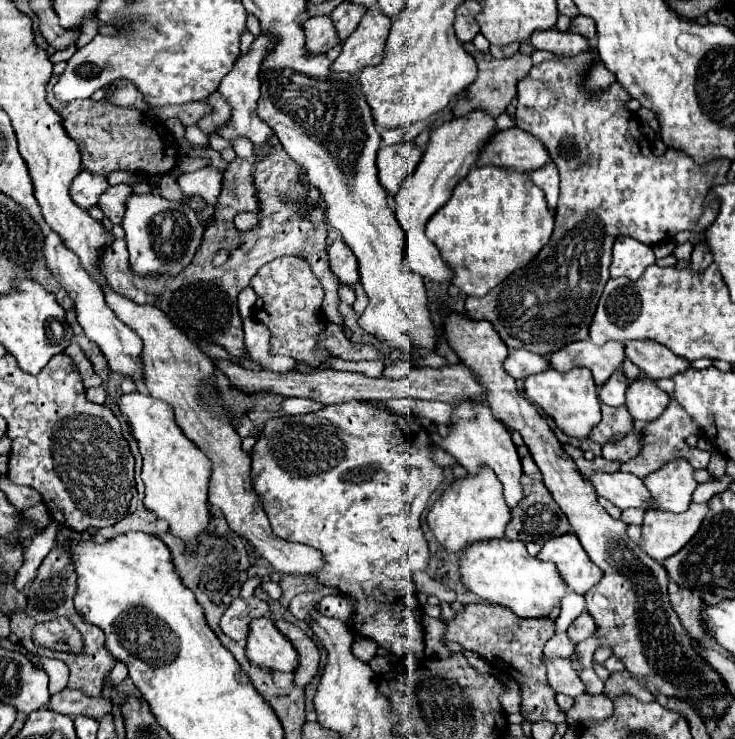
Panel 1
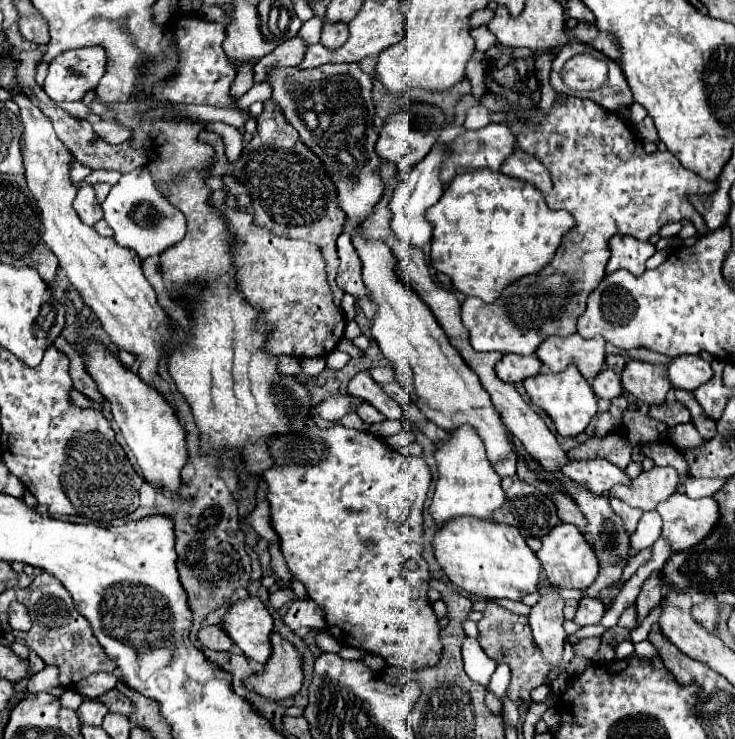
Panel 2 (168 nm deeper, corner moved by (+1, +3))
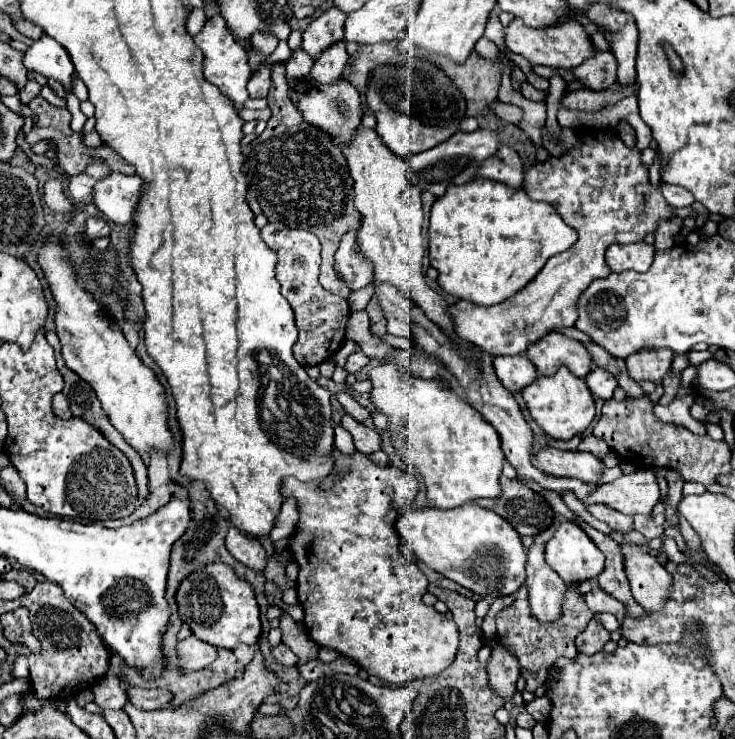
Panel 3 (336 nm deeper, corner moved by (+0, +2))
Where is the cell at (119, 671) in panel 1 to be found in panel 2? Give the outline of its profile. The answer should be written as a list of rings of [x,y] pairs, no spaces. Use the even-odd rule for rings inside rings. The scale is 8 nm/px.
[[[96,673],[96,675],[90,675],[86,677],[82,683],[78,683],[74,689],[84,695],[84,697],[98,697],[98,695],[104,695],[106,691],[112,691],[116,685],[118,685],[120,677],[114,675],[114,673]]]

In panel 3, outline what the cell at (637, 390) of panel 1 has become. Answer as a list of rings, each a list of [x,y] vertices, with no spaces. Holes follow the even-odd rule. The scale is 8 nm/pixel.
[[[647,348],[647,350],[639,350],[639,352],[631,354],[625,362],[627,362],[629,376],[635,382],[641,382],[641,380],[657,382],[657,380],[663,380],[663,376],[669,372],[671,360],[673,360],[671,350]]]

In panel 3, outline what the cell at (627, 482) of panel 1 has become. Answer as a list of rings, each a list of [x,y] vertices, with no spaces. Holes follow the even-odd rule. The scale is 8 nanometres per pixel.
[[[541,448],[531,458],[533,466],[543,474],[557,478],[577,478],[581,482],[597,482],[601,478],[603,464],[591,452]]]

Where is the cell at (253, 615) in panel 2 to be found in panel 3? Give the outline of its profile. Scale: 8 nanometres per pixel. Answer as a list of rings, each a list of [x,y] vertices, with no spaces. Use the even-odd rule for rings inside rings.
[[[213,562],[191,572],[187,578],[181,580],[175,600],[179,618],[193,630],[193,636],[197,636],[199,640],[227,650],[233,650],[239,642],[249,646],[257,644],[261,622],[253,586],[241,580],[229,564]]]

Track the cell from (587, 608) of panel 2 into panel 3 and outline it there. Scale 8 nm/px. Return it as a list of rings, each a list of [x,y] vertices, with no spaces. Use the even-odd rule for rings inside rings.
[[[595,586],[595,588],[585,596],[585,602],[587,602],[587,606],[589,606],[595,614],[599,614],[599,612],[609,612],[609,614],[617,616],[620,625],[622,624],[625,606],[623,606],[619,600],[615,600],[611,594],[607,594],[605,590],[601,590],[599,586]]]

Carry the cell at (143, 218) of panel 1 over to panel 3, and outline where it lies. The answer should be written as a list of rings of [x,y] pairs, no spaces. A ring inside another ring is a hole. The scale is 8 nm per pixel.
[[[111,172],[93,186],[93,206],[105,214],[109,222],[133,228],[133,206],[139,200],[141,178],[123,172]]]

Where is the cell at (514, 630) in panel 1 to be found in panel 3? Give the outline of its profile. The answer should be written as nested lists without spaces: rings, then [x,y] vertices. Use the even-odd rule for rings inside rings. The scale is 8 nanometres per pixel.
[[[579,582],[569,584],[569,590],[565,592],[563,606],[561,606],[561,616],[555,622],[539,622],[533,616],[529,600],[527,600],[527,586],[521,586],[515,596],[517,596],[515,602],[509,608],[501,610],[497,616],[497,638],[519,660],[521,674],[527,680],[527,690],[535,692],[539,686],[543,686],[547,672],[549,672],[551,664],[555,662],[555,658],[559,658],[559,656],[575,658],[577,656],[575,638],[579,632],[585,630],[585,626],[593,618],[593,612],[589,610],[583,594],[579,592]]]

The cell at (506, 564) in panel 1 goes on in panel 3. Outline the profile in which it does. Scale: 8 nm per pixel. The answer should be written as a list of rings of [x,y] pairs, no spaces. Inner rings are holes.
[[[473,502],[451,510],[407,510],[397,518],[395,530],[401,542],[431,570],[479,596],[499,598],[515,594],[525,582],[527,550],[521,544],[521,536],[515,534],[511,524],[503,522],[499,514]]]

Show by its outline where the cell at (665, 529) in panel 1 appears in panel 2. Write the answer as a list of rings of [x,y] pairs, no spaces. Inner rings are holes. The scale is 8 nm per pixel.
[[[674,493],[674,497],[658,503],[656,511],[664,521],[662,539],[674,551],[690,549],[702,541],[718,521],[718,503],[712,497],[690,499],[686,493]]]

